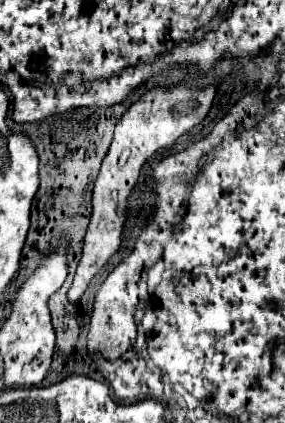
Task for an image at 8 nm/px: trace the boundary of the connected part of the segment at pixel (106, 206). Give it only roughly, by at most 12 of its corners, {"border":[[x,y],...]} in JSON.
{"border":[[214,85],[148,89],[120,119],[92,193],[70,303],[120,249],[128,197],[198,127]]}

